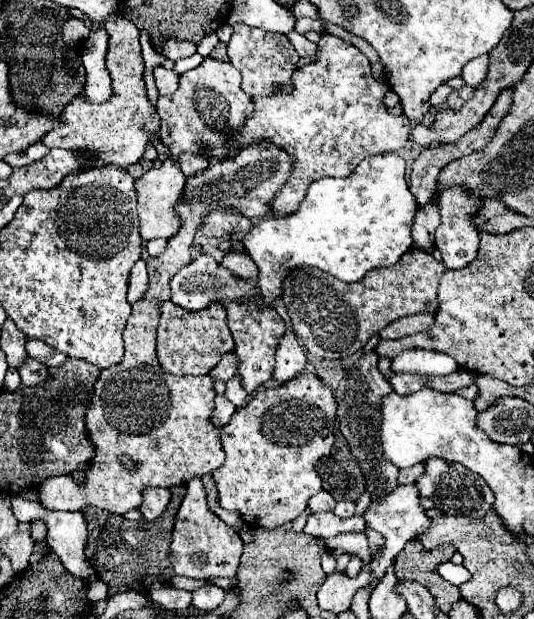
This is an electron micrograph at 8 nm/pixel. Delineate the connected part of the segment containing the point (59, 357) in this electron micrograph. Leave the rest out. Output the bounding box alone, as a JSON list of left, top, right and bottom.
[25,338,67,366]

